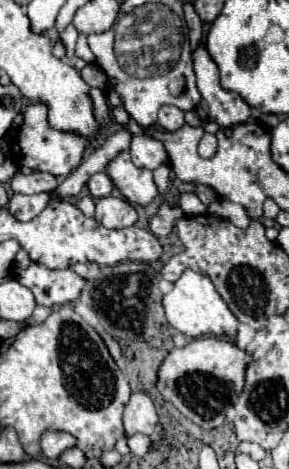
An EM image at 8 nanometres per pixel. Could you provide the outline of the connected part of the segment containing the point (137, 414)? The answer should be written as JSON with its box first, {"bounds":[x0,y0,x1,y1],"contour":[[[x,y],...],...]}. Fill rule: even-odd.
{"bounds":[124,392,158,438],"contour":[[[142,392],[132,394],[132,398],[124,410],[126,438],[130,438],[134,434],[152,434],[156,428],[156,422],[158,422],[158,414],[156,414],[156,408],[154,408],[150,396],[142,394]]]}

